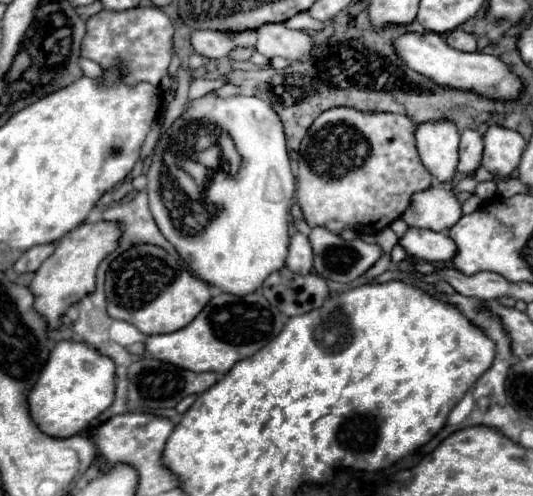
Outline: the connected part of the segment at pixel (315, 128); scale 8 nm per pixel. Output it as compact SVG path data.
M337 106L321 112L309 126L301 150L297 170L297 202L311 228L323 226L331 232L341 230L381 230L403 214L415 192L431 186L431 174L421 164L415 146L415 124L405 114L363 112L349 106Z

